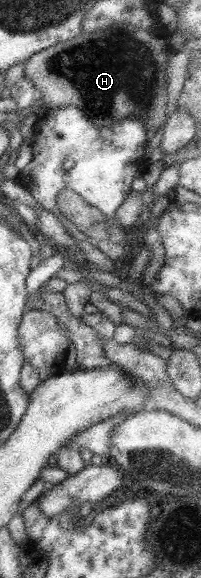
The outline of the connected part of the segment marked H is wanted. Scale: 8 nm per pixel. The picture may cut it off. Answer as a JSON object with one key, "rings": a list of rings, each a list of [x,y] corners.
{"rings":[[[116,23],[116,25],[112,25],[110,27],[104,28],[104,30],[93,31],[92,33],[82,33],[74,36],[72,39],[69,39],[65,42],[58,42],[54,44],[54,46],[50,46],[45,50],[40,50],[40,52],[36,52],[36,54],[32,54],[30,59],[27,59],[23,64],[23,72],[22,76],[26,77],[32,85],[34,85],[35,89],[40,93],[41,100],[43,100],[43,104],[48,109],[63,107],[63,106],[75,106],[78,110],[80,110],[80,116],[82,120],[90,122],[92,124],[92,128],[96,127],[106,127],[108,125],[114,124],[114,122],[119,121],[124,117],[138,117],[144,125],[145,133],[147,136],[147,140],[150,140],[152,136],[154,136],[154,132],[156,130],[160,130],[163,126],[163,122],[165,121],[166,115],[166,85],[167,80],[165,76],[165,71],[163,70],[163,64],[166,62],[166,52],[164,48],[165,42],[154,39],[152,36],[148,35],[147,31],[138,30],[136,27],[132,27],[132,25],[128,25],[127,23]]]}

